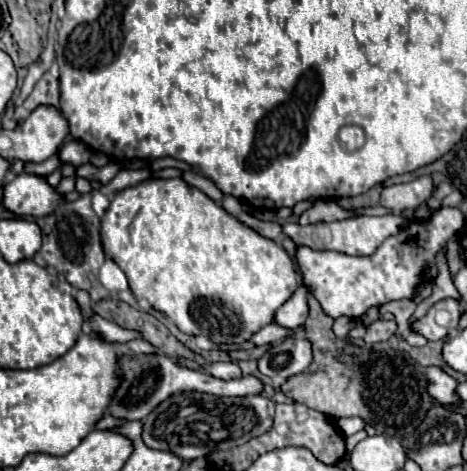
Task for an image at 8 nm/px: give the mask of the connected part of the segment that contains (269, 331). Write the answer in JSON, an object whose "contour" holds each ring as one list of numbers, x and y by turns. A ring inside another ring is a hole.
{"contour":[[270,323,270,325,262,327,262,331,258,331,258,333,254,333,254,335,252,335,252,343,254,343,254,345,274,343,274,341,280,341,282,337,286,337,286,335,290,335,290,333,298,333,298,329,290,331,290,329,278,327,276,323]]}

